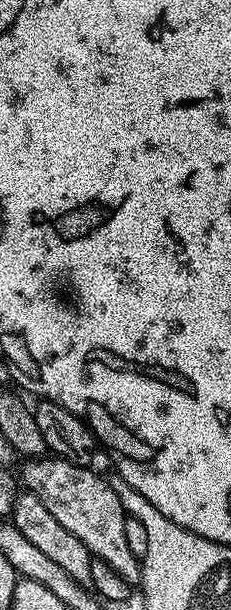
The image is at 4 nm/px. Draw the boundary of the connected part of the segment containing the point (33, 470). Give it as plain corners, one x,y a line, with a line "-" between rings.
30,458
23,464
26,465
22,468
22,476
20,472
20,480
25,491
36,494
36,498
48,506
48,514
52,514
68,534
76,534
76,538
88,546
91,556
108,562
124,582
131,586
141,585
142,565
140,559
132,554
124,534
126,511
109,479
105,475
97,476
93,467
73,464
61,458

